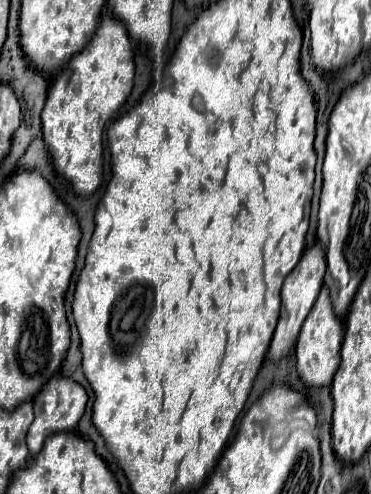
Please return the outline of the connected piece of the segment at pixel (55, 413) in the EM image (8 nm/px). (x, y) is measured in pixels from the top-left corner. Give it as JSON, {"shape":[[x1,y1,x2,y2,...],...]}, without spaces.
{"shape":[[53,377,43,389,41,393,33,399,35,403,35,419,29,427,29,433,27,433,27,447,29,447,29,453,35,457,41,449,43,449,43,443,45,443,45,437,51,435,51,433,57,433,57,431,75,431,79,419,83,417,85,413,85,407,87,407,87,391,83,389,83,385,79,385,77,381,69,379,69,377]]}

